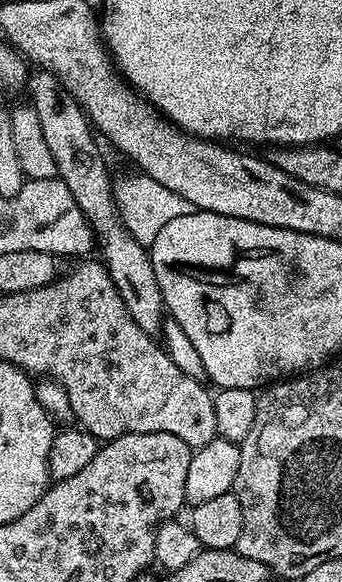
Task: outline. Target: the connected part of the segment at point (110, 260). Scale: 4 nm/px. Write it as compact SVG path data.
M42 67L34 68L28 74L28 89L29 97L33 100L33 109L37 112L41 137L45 140L45 149L57 164L56 176L67 183L67 191L75 195L75 203L79 203L79 209L93 226L99 242L99 253L101 249L100 260L111 275L127 311L131 311L131 319L135 319L135 323L143 327L148 337L156 338L167 320L165 300L159 291L159 279L155 279L155 267L149 258L148 248L140 245L121 223L121 214L113 197L113 181L109 177L104 159L101 158L101 149L93 138L95 133L85 110L61 86L56 75Z

